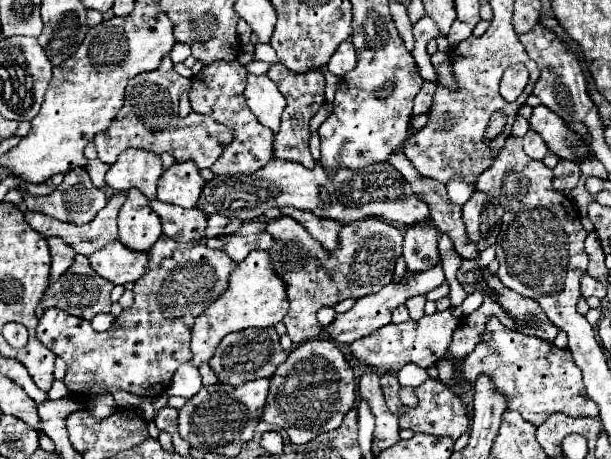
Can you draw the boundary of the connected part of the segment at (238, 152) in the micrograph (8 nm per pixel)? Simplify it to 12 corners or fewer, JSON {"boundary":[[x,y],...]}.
{"boundary":[[238,59],[204,65],[190,105],[234,139],[214,175],[254,173],[272,159],[274,135],[244,101]]}

